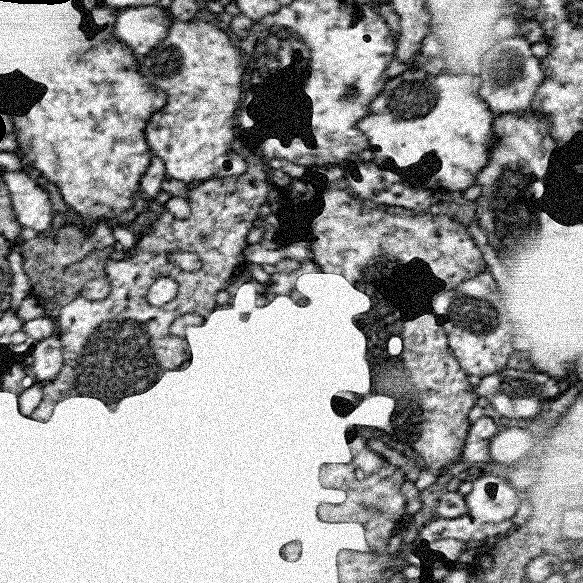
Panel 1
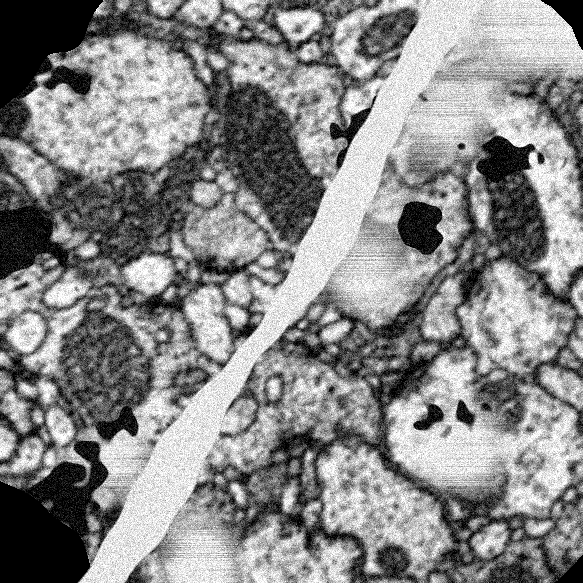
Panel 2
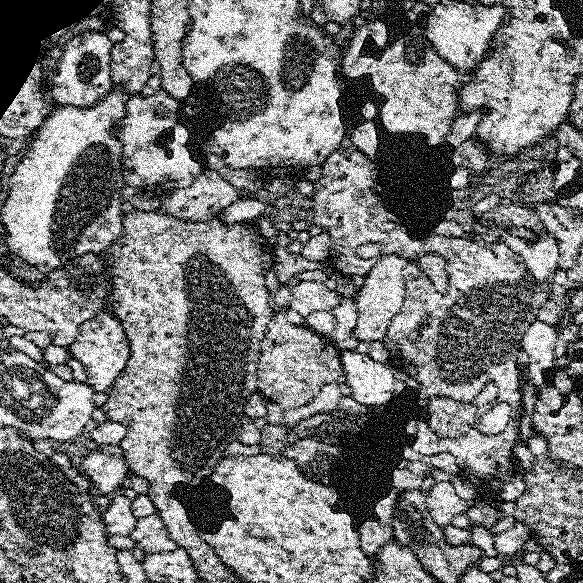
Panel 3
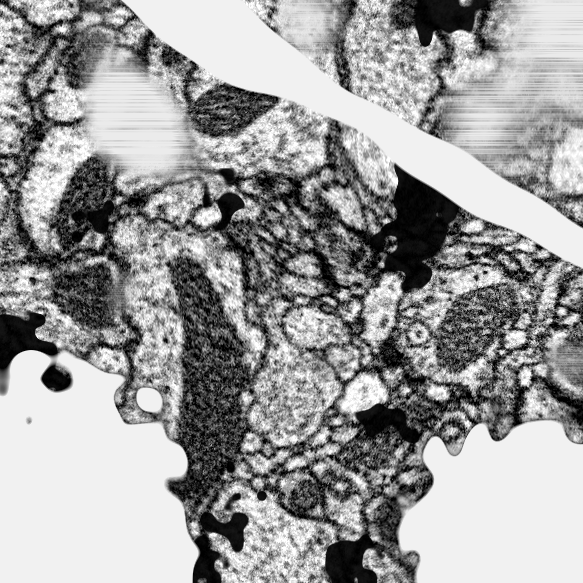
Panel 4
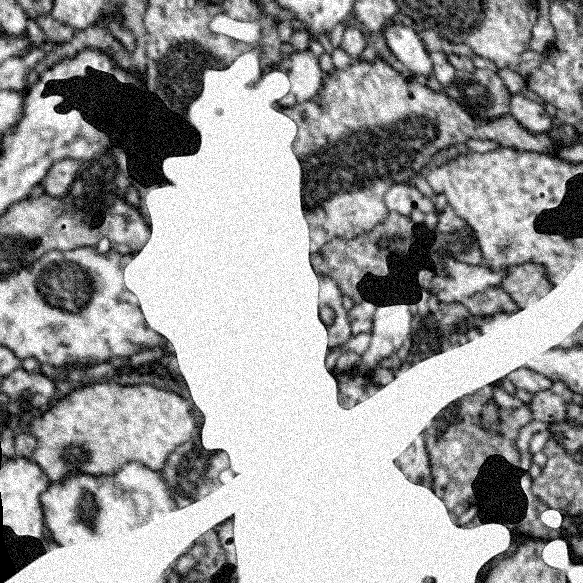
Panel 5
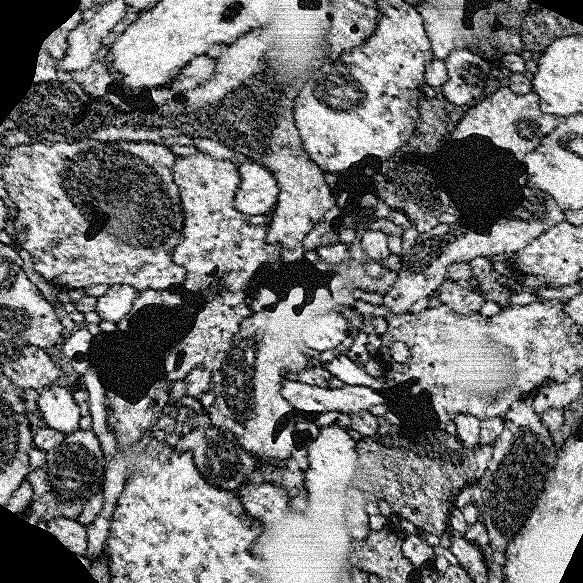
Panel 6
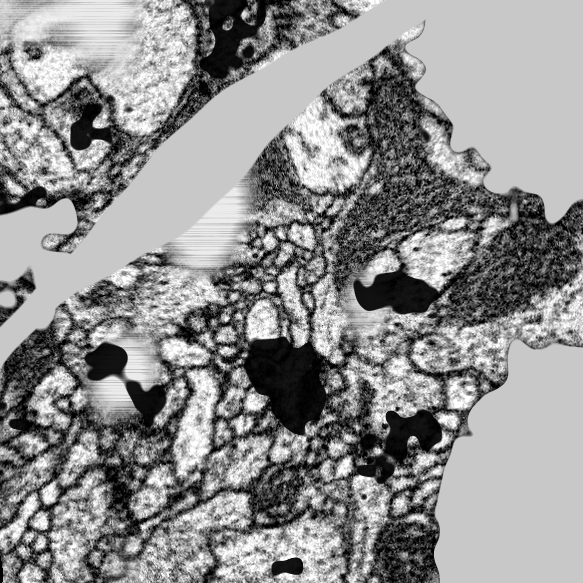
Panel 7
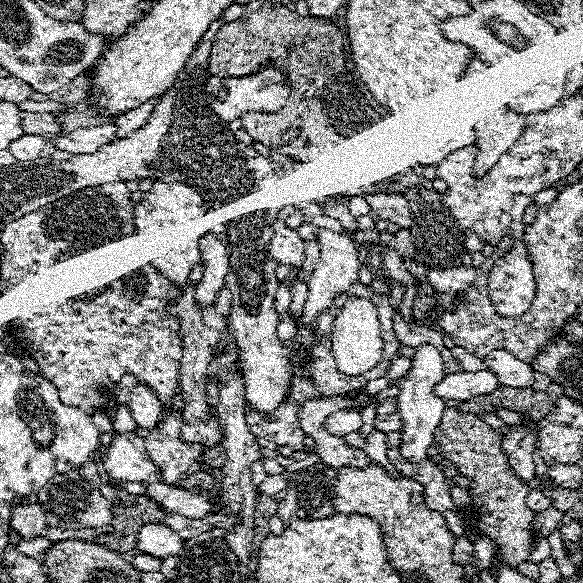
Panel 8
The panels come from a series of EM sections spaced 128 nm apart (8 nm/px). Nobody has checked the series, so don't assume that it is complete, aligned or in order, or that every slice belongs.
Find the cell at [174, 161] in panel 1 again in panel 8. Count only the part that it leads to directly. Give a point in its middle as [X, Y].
[402, 58]

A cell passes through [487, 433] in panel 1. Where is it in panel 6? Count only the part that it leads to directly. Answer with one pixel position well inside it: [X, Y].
[77, 345]

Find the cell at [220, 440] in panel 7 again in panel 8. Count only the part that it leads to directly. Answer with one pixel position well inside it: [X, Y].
[439, 495]

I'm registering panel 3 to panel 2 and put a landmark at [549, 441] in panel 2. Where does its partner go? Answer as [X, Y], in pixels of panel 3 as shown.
[222, 30]

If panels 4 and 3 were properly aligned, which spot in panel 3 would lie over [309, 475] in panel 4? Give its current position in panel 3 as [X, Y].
[319, 447]

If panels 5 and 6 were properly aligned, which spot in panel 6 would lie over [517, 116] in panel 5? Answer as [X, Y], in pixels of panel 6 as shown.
[67, 514]

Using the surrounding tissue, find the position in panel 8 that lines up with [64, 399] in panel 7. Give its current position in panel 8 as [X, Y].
[546, 437]

